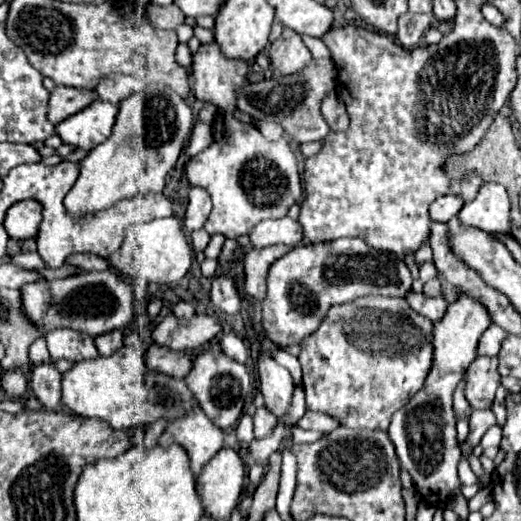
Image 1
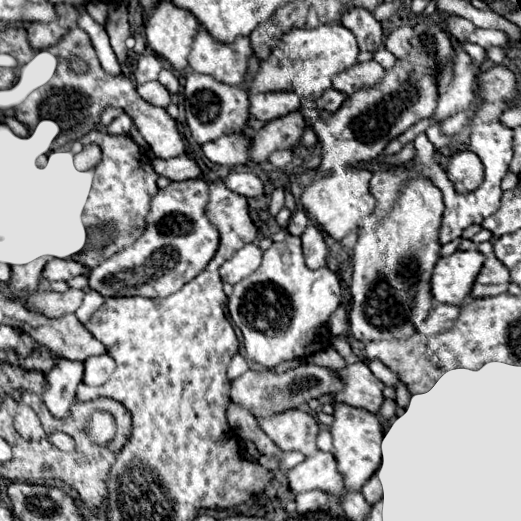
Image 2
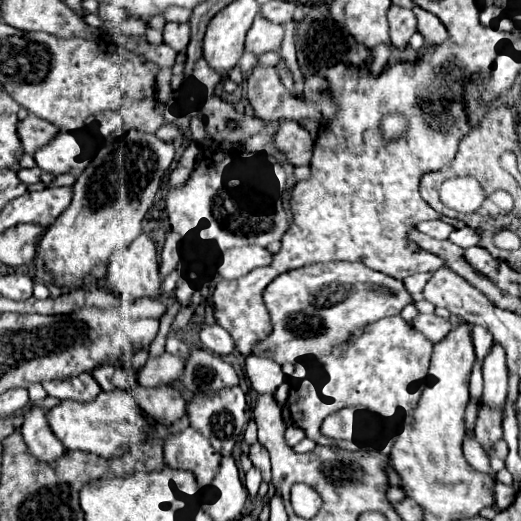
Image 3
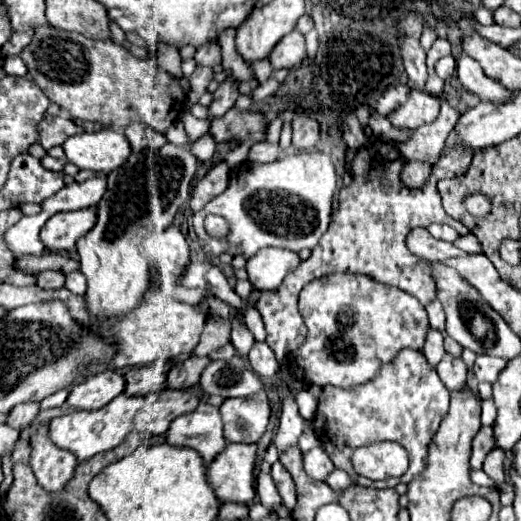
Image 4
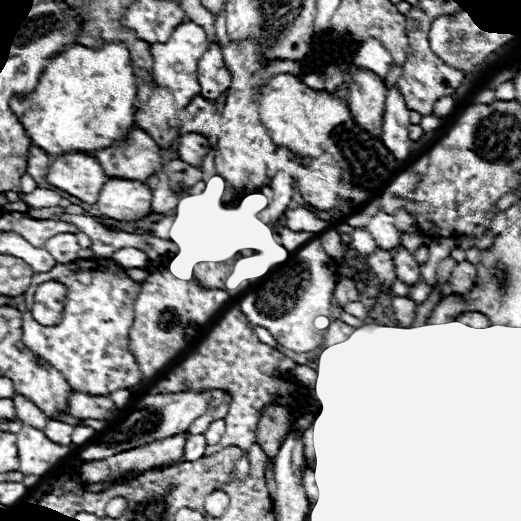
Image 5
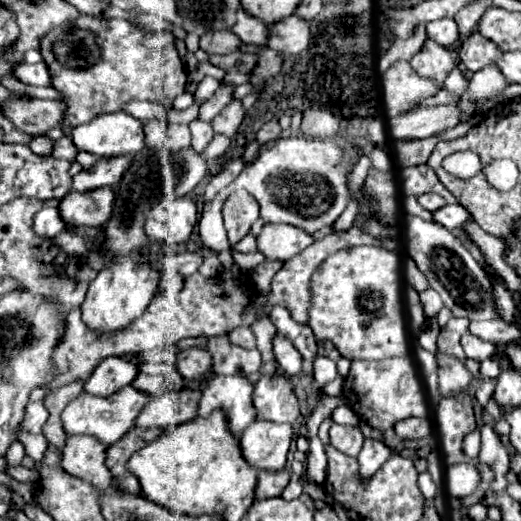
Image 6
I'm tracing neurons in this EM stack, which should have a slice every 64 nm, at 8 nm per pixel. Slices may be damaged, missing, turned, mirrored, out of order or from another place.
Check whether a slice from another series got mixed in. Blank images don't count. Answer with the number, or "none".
none

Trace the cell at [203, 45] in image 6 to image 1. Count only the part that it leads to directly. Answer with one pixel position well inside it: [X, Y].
[204, 2]

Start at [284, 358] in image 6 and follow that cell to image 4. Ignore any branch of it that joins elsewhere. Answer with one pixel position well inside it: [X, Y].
[263, 361]

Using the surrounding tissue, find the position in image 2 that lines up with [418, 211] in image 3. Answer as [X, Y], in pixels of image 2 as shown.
[124, 386]

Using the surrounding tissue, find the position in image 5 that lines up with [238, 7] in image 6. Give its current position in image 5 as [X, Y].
[481, 309]

